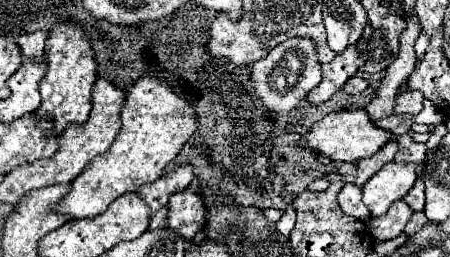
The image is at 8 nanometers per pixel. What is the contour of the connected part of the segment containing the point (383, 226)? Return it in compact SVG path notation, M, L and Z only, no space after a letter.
M398 200L396 204L390 206L390 210L384 216L372 218L370 232L378 240L392 240L404 230L410 216L412 216L412 208L404 200Z

